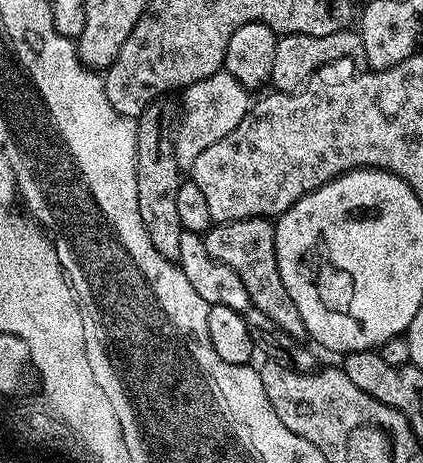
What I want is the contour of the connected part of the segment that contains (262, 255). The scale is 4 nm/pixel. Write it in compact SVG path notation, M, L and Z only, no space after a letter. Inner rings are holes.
M254 216L240 220L225 220L212 223L208 232L202 233L205 250L217 258L217 262L225 262L229 270L237 270L237 278L245 282L245 290L249 290L251 307L261 310L277 322L277 326L285 334L301 341L308 339L305 322L301 322L301 313L289 298L289 290L285 290L285 282L281 282L281 270L277 270L277 254L275 253L275 225L268 217Z

